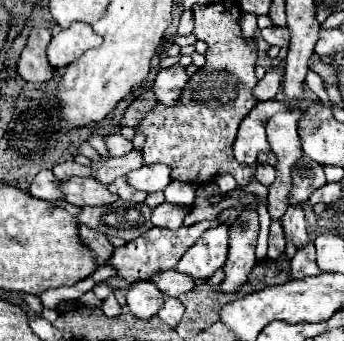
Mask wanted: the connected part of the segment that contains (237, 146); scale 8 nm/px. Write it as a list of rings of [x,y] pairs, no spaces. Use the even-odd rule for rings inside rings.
[[[270,100],[270,102],[258,102],[248,116],[242,120],[236,142],[234,142],[234,154],[238,162],[244,164],[254,164],[260,152],[270,152],[270,144],[266,140],[266,122],[282,112],[286,108],[284,102],[280,100]]]

